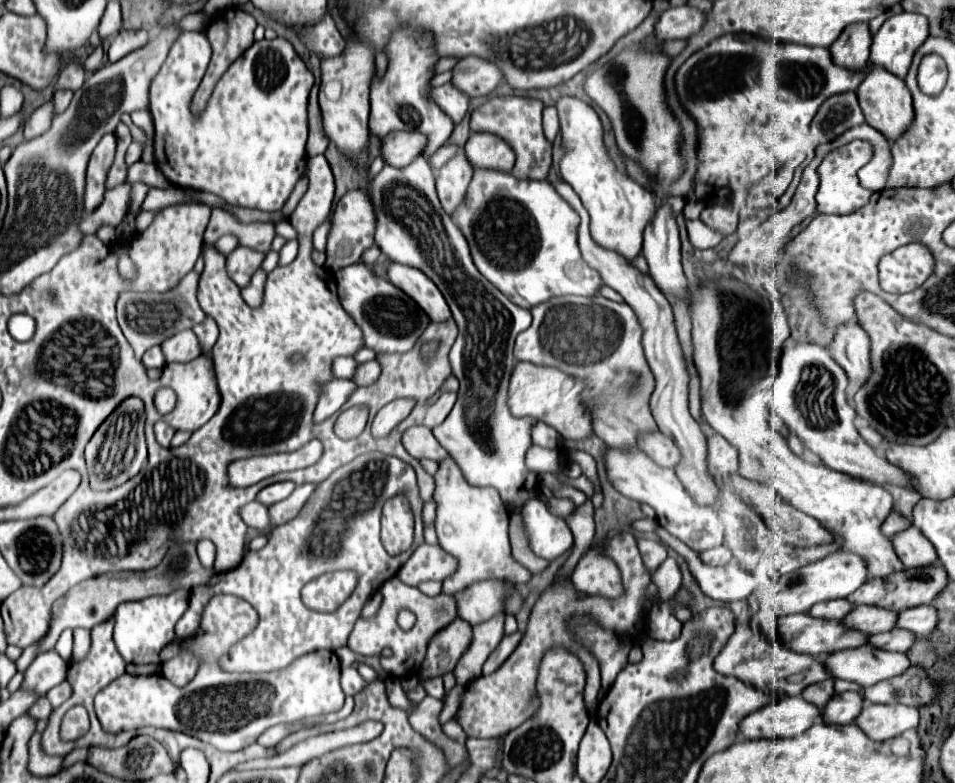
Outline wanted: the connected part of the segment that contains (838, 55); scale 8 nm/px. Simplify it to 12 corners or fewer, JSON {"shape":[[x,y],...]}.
{"shape":[[856,22],[830,46],[836,64],[860,70],[868,62],[872,34]]}

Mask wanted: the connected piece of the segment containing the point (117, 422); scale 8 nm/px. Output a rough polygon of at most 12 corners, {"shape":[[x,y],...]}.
{"shape":[[128,398],[86,446],[94,490],[146,464],[144,410]]}

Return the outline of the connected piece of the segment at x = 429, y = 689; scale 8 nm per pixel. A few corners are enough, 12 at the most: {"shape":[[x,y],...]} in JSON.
{"shape":[[444,680],[424,682],[427,695],[438,700],[444,696]]}

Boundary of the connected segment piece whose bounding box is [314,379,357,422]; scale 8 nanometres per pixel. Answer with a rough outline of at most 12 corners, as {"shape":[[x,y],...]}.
{"shape":[[334,379],[320,388],[314,420],[322,422],[350,398],[356,384]]}

